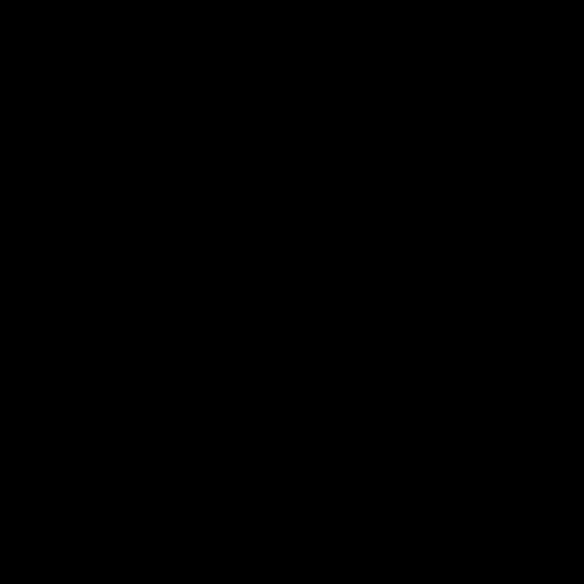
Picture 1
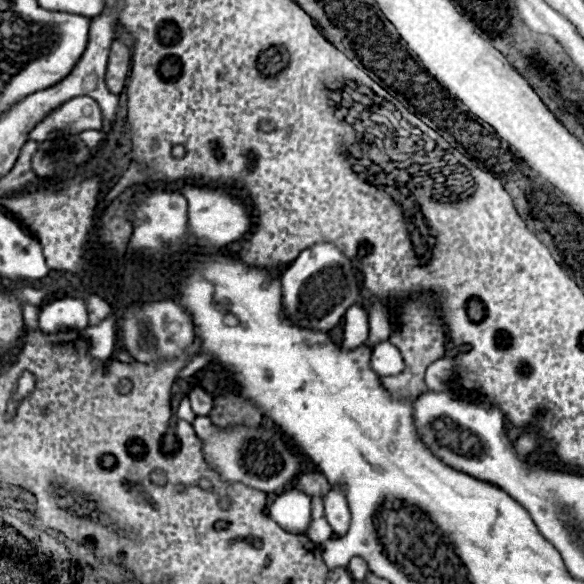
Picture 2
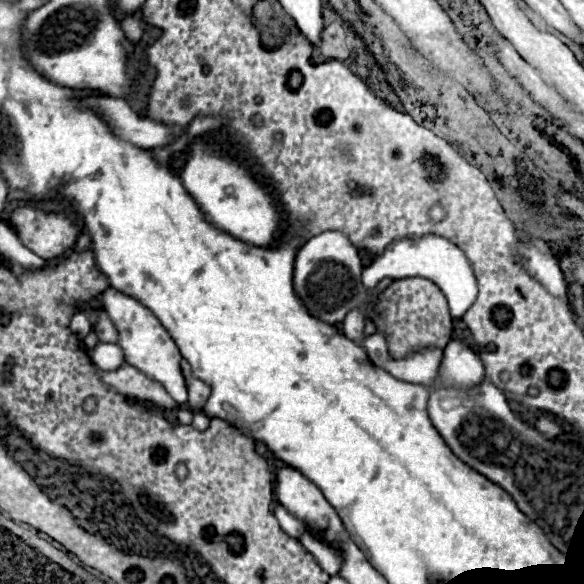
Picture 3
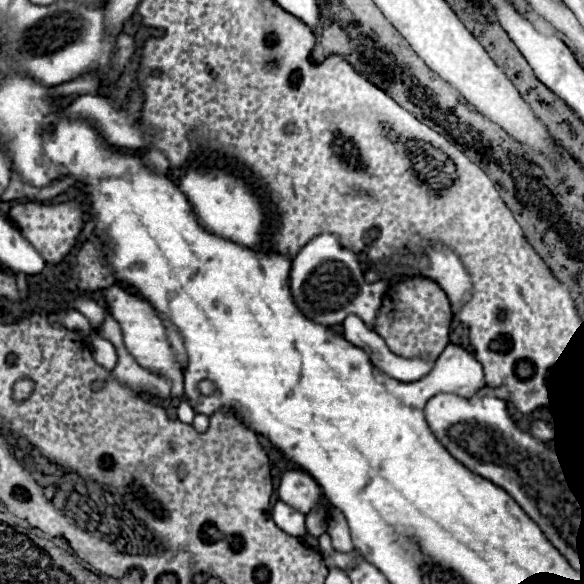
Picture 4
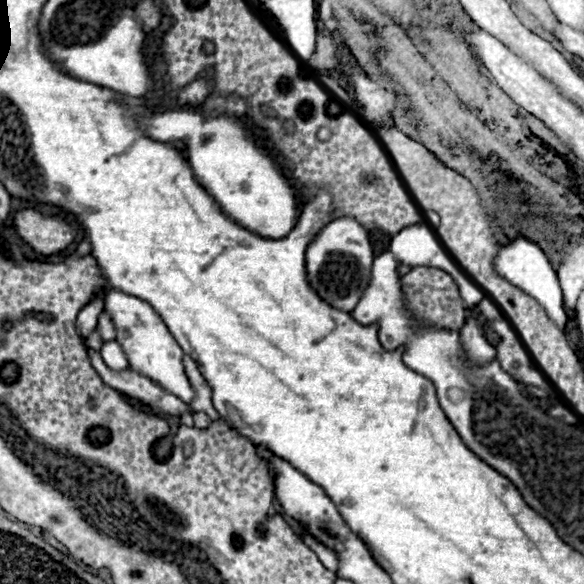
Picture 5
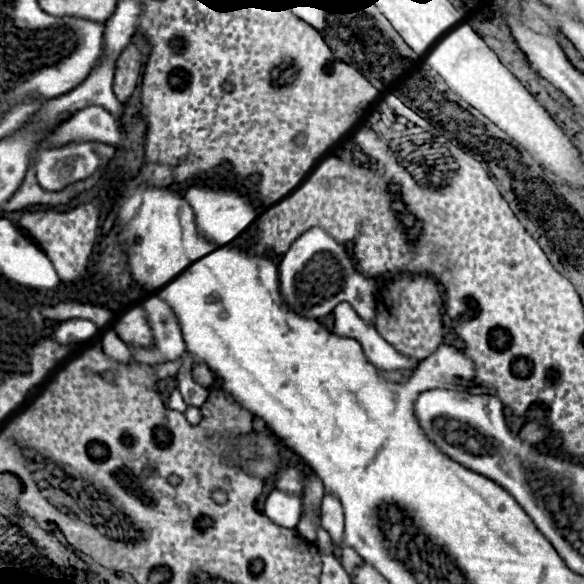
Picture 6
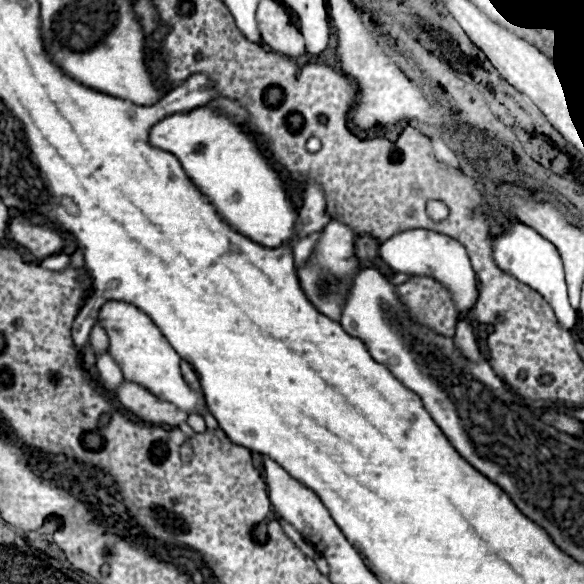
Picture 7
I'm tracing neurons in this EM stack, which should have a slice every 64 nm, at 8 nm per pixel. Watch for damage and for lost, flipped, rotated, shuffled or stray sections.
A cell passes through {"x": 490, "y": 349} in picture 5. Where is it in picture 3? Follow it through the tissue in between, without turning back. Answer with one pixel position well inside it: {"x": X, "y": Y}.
{"x": 462, "y": 369}

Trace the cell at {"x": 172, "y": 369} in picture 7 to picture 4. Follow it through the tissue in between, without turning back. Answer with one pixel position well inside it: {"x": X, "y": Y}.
{"x": 144, "y": 333}

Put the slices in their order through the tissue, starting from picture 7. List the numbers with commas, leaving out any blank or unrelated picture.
7, 5, 3, 4, 6, 2

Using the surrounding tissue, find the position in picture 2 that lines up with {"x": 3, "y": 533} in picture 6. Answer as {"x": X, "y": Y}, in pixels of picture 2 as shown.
{"x": 12, "y": 543}

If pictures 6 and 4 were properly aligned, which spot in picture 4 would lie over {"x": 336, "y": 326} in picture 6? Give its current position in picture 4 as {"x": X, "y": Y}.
{"x": 345, "y": 336}

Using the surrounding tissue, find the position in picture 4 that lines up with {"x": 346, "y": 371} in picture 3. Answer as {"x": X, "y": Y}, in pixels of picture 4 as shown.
{"x": 346, "y": 371}

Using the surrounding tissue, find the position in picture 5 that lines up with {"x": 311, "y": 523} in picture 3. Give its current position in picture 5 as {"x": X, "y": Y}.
{"x": 315, "y": 519}

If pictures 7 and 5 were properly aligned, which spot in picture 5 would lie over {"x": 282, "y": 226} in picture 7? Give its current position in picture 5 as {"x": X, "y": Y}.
{"x": 292, "y": 217}

